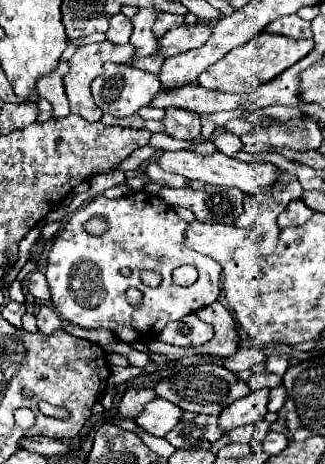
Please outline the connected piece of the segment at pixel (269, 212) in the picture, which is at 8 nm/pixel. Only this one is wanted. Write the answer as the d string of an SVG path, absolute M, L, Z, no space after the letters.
M279 172L285 178L285 188L273 192L273 200L265 200L265 196L247 196L245 198L245 212L235 220L235 226L249 228L259 238L259 252L261 256L273 254L279 228L277 216L287 208L291 200L303 200L303 188L299 180L289 172Z

